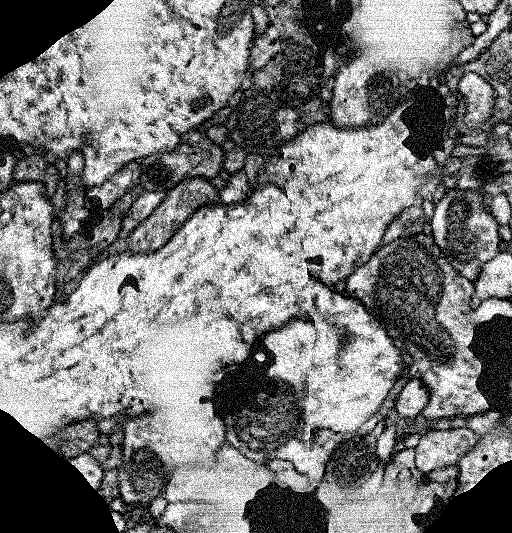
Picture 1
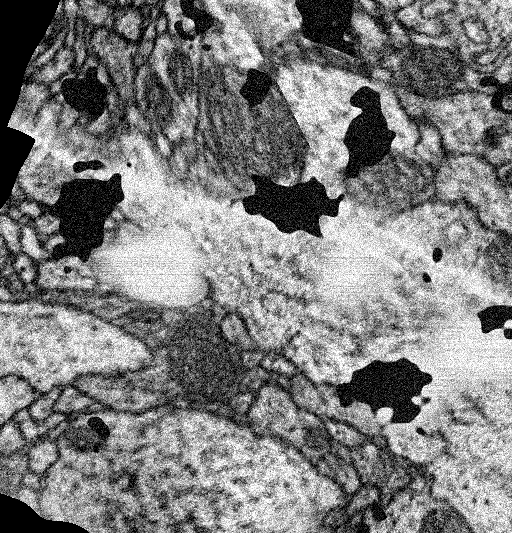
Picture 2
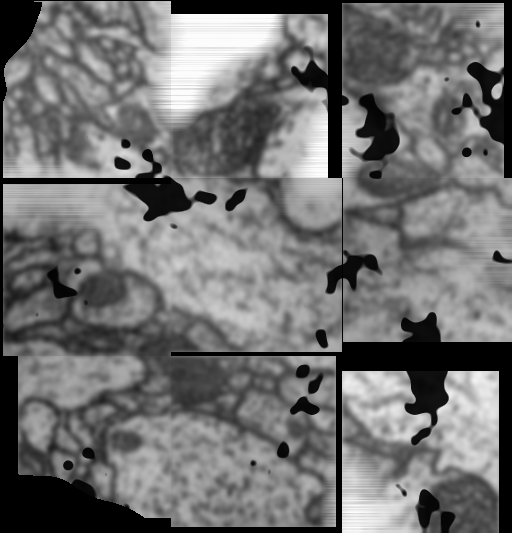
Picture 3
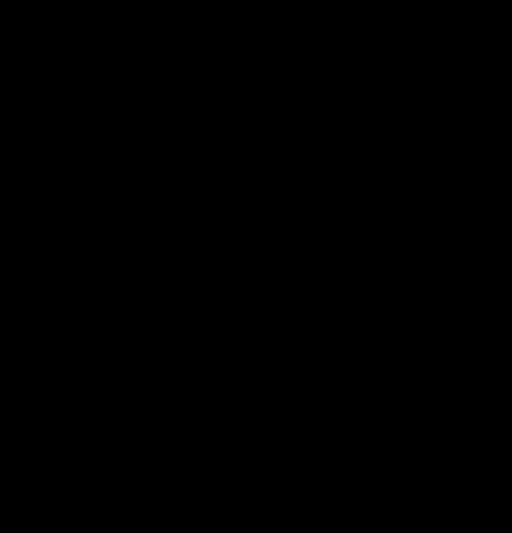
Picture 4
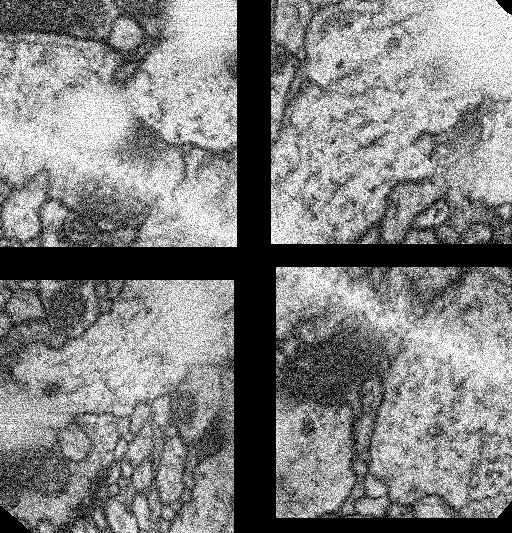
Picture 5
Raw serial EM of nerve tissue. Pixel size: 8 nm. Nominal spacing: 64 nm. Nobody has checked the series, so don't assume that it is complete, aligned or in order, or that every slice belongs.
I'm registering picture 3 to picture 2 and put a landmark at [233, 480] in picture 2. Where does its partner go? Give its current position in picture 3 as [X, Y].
[231, 466]

